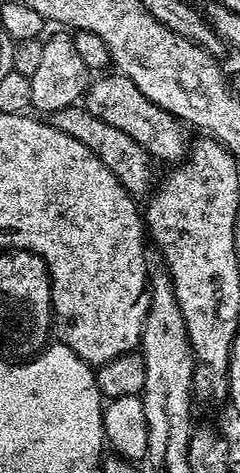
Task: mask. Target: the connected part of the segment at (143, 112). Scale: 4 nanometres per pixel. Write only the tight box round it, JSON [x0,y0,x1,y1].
[85,72,189,164]

